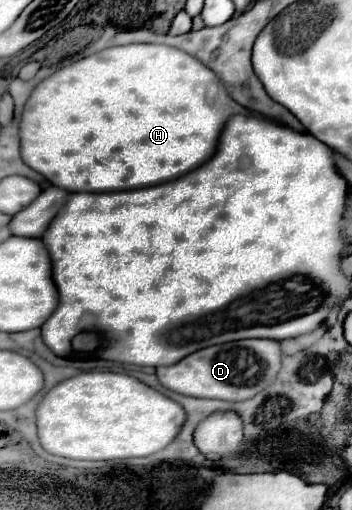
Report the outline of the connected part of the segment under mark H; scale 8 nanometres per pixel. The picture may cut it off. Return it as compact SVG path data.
M165 44L113 46L59 68L31 92L21 124L21 158L67 192L153 186L207 162L229 116L243 108L197 58Z

